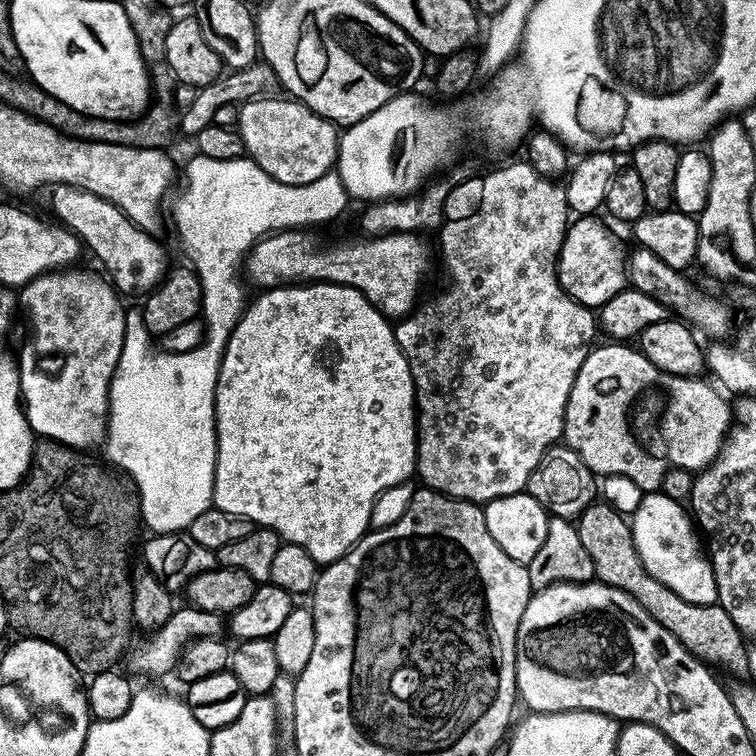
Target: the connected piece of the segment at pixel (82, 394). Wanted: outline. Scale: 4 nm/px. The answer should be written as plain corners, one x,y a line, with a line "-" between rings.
56,270
51,274
38,276
19,289
18,304
24,308
24,316
28,319
28,341
24,344
20,356
18,352
18,367
20,370
20,399
24,410
24,416
28,425
32,427
37,437
54,444
64,444
67,448
77,450
89,450
95,446
103,445
104,433
108,430
108,391
114,370
118,366
118,358
122,354
122,342
124,341
124,314
125,305
120,305
121,297
115,288
103,275
100,276
79,276
76,270

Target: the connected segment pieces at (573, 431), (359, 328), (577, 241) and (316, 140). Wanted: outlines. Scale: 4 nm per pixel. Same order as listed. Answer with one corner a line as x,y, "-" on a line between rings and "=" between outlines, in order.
604,343
608,344
602,345
601,348
600,345
593,347
592,351
588,353
586,362
582,362
582,366
578,370
578,378
574,378
574,386
570,390
570,398
566,402
563,443
576,451
578,458
582,458
582,462
586,462
588,469
596,473
597,477
625,476
630,483
637,484
640,487
639,491
641,493
657,491
661,487
663,476
671,468
681,468
682,470
696,474
707,468
709,464
712,464
716,460
717,454
720,453
720,448
724,445
724,441
728,439
728,433
734,423
734,408
731,403
727,404
724,401
725,393
715,383
712,383
713,385
707,384
704,378
700,376
679,376
678,374
670,374
666,370
654,366
654,362
650,362
645,358
643,352
629,346
627,343
=
293,282
261,291
259,295
260,297
253,304
251,301
245,307
244,312
240,316
240,320
234,326
234,330
226,342
224,353
222,354
220,373
218,374
218,382
216,383
216,469
214,470
214,494
212,495
212,502
214,507
222,510
226,514
234,514
238,518
246,518
253,526
268,528
271,532
277,532
281,541
285,544
302,546
302,550
306,550
306,554
310,554
310,558
314,558
314,562
318,566
333,564
338,558
342,558
349,552
364,537
365,532
369,531
370,510
374,510
374,502
378,498
378,494
382,494
382,490
386,490
390,486
398,486
413,479
416,471
416,387
412,381
410,366
406,362
406,358
396,341
395,327
390,323
389,317
382,315
369,302
366,294
354,290
351,286
342,286
341,284
=
595,215
581,216
568,225
568,233
562,242
560,256
556,260
558,282
570,298
582,306
598,310
614,294
624,291
628,284
626,248
616,241
616,236
=
270,95
250,99
239,105
238,131
247,159
262,166
270,178
287,184
314,182
314,178
322,178
322,174
333,171
338,143
337,125
298,100
279,100

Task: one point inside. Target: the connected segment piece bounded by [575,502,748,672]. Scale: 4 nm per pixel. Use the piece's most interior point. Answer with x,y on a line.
707,631

